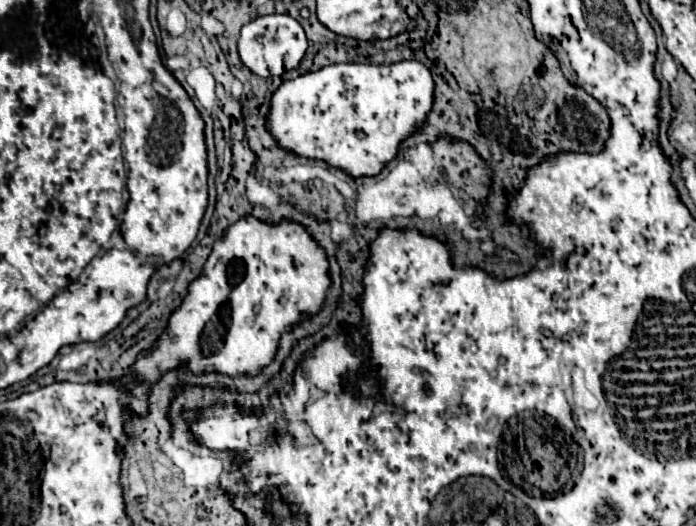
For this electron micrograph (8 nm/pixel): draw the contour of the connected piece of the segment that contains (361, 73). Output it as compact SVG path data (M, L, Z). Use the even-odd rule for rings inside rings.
M418 60L394 64L330 64L316 72L284 80L270 100L266 130L282 146L308 160L324 160L352 178L376 176L386 164L396 160L398 146L426 124L426 114L434 106L434 80L430 70Z

